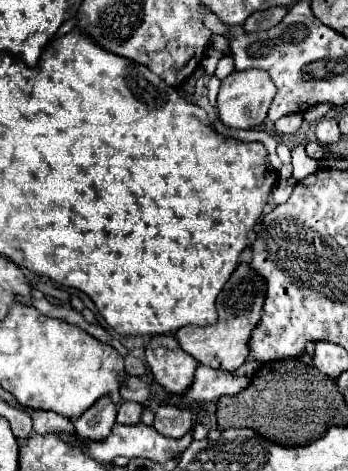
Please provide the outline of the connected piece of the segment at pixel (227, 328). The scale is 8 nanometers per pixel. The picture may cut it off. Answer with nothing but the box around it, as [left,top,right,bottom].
[176,263,266,371]

